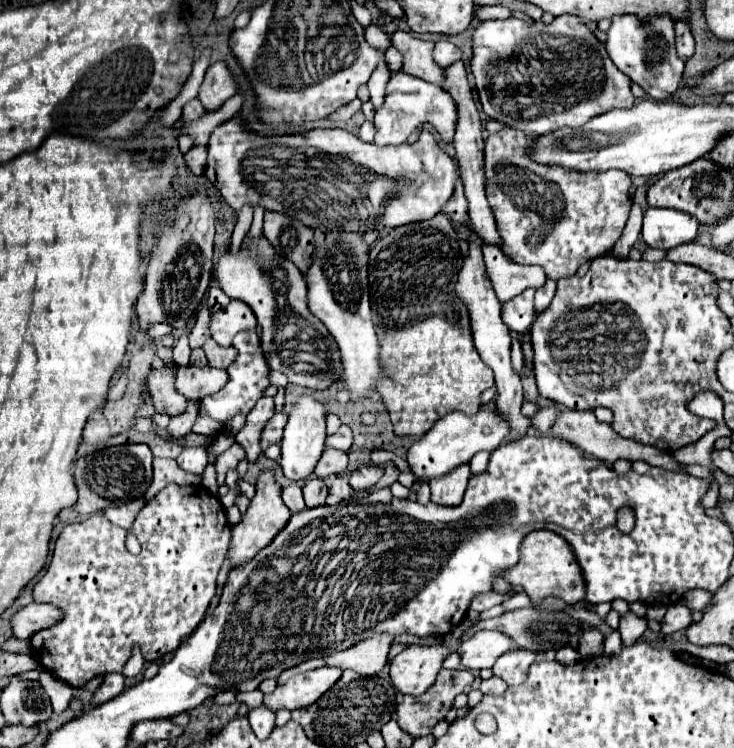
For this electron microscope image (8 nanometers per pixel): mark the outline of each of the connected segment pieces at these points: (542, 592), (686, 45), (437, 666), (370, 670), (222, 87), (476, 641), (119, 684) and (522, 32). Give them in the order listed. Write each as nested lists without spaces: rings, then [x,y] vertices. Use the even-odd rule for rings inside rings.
[[[532,531],[524,537],[520,545],[520,563],[504,571],[504,581],[516,587],[522,587],[530,599],[544,599],[544,597],[558,597],[566,605],[576,605],[582,601],[586,585],[582,579],[582,571],[572,555],[570,545],[552,531]]]
[[[676,23],[676,51],[682,59],[690,59],[694,55],[694,37],[684,23]]]
[[[442,643],[430,647],[410,645],[390,663],[392,685],[402,695],[422,695],[436,681],[448,653],[450,651]]]
[[[388,633],[368,637],[352,645],[350,649],[332,653],[328,657],[328,665],[334,665],[338,669],[352,669],[360,675],[376,675],[382,671],[388,659],[392,641],[394,641],[394,635],[388,635]]]
[[[210,65],[208,71],[206,71],[206,79],[200,87],[200,93],[198,93],[198,99],[204,103],[206,111],[218,111],[224,101],[228,101],[234,93],[236,93],[236,81],[230,77],[226,79],[226,67],[224,67],[224,73],[220,71],[220,67],[216,65]]]
[[[476,631],[470,639],[464,639],[458,655],[464,669],[492,669],[496,659],[514,647],[512,639],[500,631]]]
[[[110,673],[104,677],[104,683],[94,691],[92,705],[102,705],[104,701],[118,697],[122,691],[124,691],[124,675],[122,673]]]
[[[560,15],[552,23],[526,23],[516,17],[510,19],[490,19],[482,21],[472,35],[472,61],[470,69],[476,79],[476,89],[484,113],[512,129],[524,133],[552,133],[562,127],[578,129],[586,125],[592,117],[602,115],[610,109],[628,109],[634,105],[634,95],[630,91],[630,79],[616,69],[604,43],[586,27],[580,17]]]

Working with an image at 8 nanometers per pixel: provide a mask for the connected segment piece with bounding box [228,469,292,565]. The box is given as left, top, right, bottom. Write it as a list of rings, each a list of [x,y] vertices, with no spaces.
[[[264,469],[258,475],[256,495],[250,499],[246,515],[242,517],[242,521],[238,525],[232,527],[232,541],[230,541],[230,549],[228,549],[228,559],[232,565],[240,565],[240,563],[250,561],[260,549],[270,545],[272,539],[286,527],[292,513],[284,505],[280,491],[282,489],[280,489],[280,485],[276,485],[276,479],[274,479],[274,469]]]

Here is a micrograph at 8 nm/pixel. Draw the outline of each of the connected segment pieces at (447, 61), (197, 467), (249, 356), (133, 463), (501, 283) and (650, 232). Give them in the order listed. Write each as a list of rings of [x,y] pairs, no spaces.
[[[436,43],[432,55],[436,63],[440,63],[440,67],[448,67],[460,59],[460,49],[452,43]]]
[[[188,447],[178,455],[176,461],[184,471],[200,475],[200,473],[204,473],[204,469],[208,465],[208,453],[204,447]]]
[[[256,329],[242,331],[232,341],[232,347],[236,349],[238,355],[236,355],[234,363],[226,369],[228,371],[228,383],[226,383],[226,387],[222,391],[218,391],[218,395],[210,395],[210,397],[204,397],[204,399],[198,401],[198,415],[208,415],[208,417],[216,419],[222,425],[226,425],[238,413],[244,413],[244,415],[250,413],[252,407],[256,405],[256,401],[264,395],[264,391],[270,385],[270,379],[268,379],[270,367],[268,367],[268,363],[264,359],[258,331]]]
[[[116,445],[80,457],[74,465],[74,483],[78,489],[76,511],[80,515],[104,511],[118,501],[134,501],[152,483],[152,451],[148,445]]]
[[[484,243],[484,263],[486,275],[492,279],[492,287],[498,299],[504,303],[516,295],[520,295],[528,287],[542,287],[546,283],[546,275],[538,265],[518,265],[510,261],[500,247],[492,243]]]
[[[646,209],[642,237],[650,247],[672,249],[682,243],[690,243],[696,239],[700,223],[696,223],[694,215],[674,209]]]

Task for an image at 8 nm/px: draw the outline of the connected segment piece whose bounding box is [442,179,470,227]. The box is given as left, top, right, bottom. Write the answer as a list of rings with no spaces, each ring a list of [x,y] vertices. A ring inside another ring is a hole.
[[[462,179],[456,181],[456,191],[452,195],[452,199],[448,199],[448,203],[442,207],[444,213],[450,215],[450,219],[454,223],[464,223],[466,227],[470,227],[470,219],[468,219],[468,203],[464,199],[464,187],[462,187]]]

